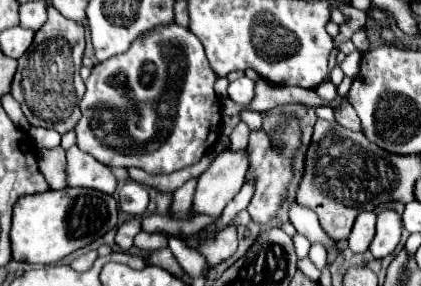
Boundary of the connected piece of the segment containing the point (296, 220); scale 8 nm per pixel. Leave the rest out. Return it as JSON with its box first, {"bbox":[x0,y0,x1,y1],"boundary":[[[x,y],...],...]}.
{"bbox":[289,205,337,251],"boundary":[[[293,205],[289,217],[291,217],[291,223],[293,223],[293,227],[297,229],[297,233],[305,235],[305,237],[309,239],[309,243],[321,243],[327,251],[335,247],[337,241],[333,241],[333,239],[321,229],[321,225],[319,225],[319,221],[317,221],[317,215],[315,215],[313,211],[309,211],[309,209],[301,207],[301,205]]]}

